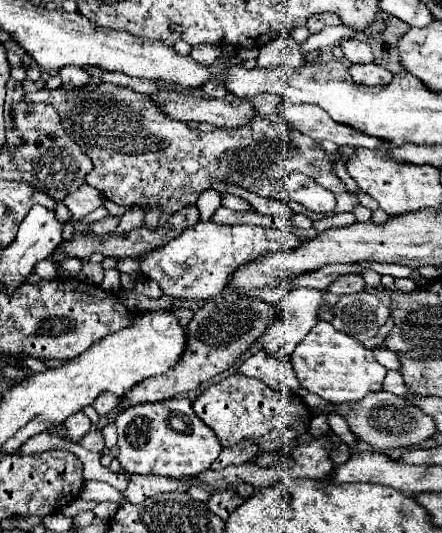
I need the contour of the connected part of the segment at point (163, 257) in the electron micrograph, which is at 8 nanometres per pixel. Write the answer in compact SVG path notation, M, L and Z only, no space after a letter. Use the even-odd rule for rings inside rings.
M198 221L194 227L184 229L182 235L138 257L138 265L140 275L156 281L162 293L174 301L208 301L210 297L222 293L234 269L250 261L250 257L256 257L262 251L296 249L298 245L300 239L290 231Z

